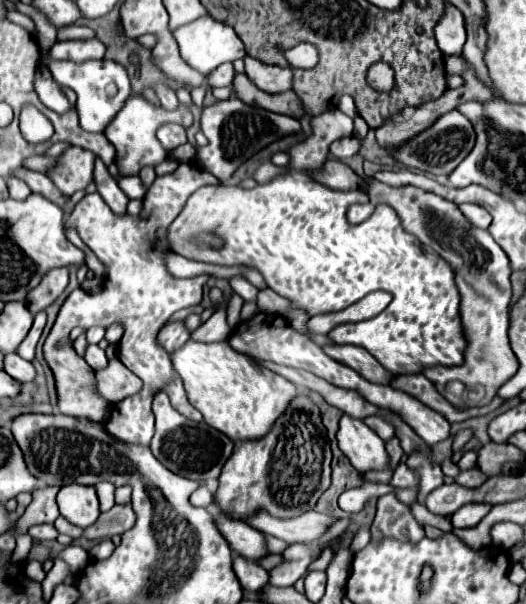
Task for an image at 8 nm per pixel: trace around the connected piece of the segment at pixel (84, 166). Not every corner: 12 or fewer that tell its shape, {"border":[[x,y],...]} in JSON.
{"border":[[70,146],[48,172],[62,194],[92,182],[94,154]]}

